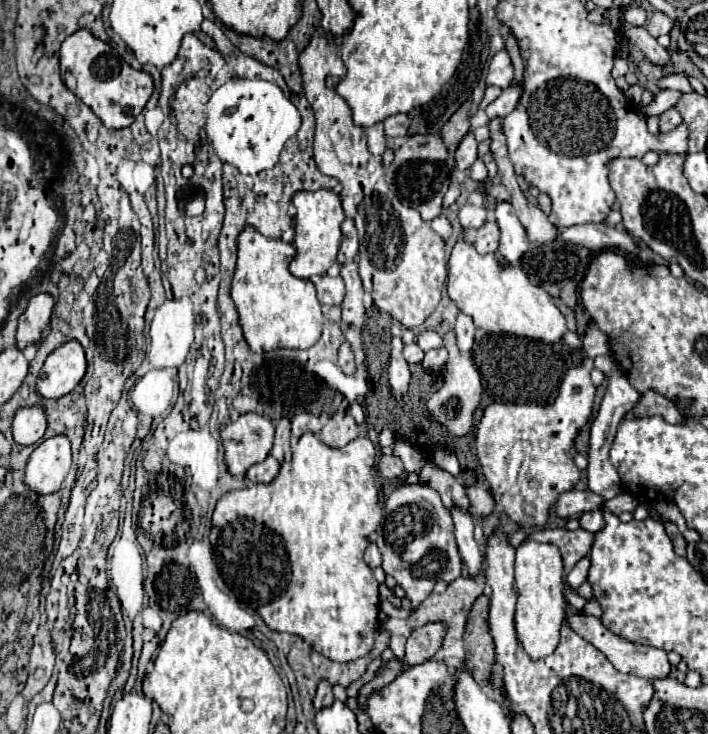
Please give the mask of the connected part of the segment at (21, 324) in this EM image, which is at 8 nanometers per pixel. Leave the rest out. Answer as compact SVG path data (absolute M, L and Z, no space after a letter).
M40 292L28 300L26 310L18 318L18 348L26 348L28 344L36 344L42 338L42 332L48 328L52 316L54 298L48 292Z

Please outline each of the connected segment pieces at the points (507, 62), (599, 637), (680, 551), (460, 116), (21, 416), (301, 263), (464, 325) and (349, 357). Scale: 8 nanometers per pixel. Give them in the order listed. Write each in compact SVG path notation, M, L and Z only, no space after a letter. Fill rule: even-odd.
M500 50L492 60L490 60L490 70L486 84L498 86L498 88L508 88L514 82L514 66L506 50Z
M574 610L568 620L570 622L570 628L582 636L584 640L588 640L590 644L594 644L602 654L608 656L608 660L620 670L620 672L630 672L630 674L636 674L636 676L642 676L642 678L664 678L670 674L670 664L668 664L668 658L666 658L666 652L664 650L658 650L658 648L652 648L652 646L638 646L622 636L616 636L614 632L610 632L602 622L600 618L584 612L584 610Z
M668 522L668 524L666 524L666 532L668 532L668 536L670 536L672 544L674 544L674 552L676 552L678 556L686 556L686 540L684 540L684 536L678 532L676 524Z
M466 104L466 106L462 106L460 110L456 110L454 116L442 126L442 140L446 142L446 148L448 148L450 154L458 148L460 140L462 140L464 134L470 130L468 116L470 116L470 110L468 110L468 104Z
M28 406L18 408L12 424L14 440L22 446L36 444L46 430L46 412L42 406Z
M300 190L294 194L292 204L296 206L296 216L294 216L296 258L290 264L290 272L298 278L320 276L336 260L338 246L342 240L340 224L344 222L344 210L340 204L340 196L334 194L332 190L316 190L316 192Z
M458 314L458 320L456 320L456 328L454 328L454 332L456 332L458 348L460 348L462 352L470 350L472 344L474 344L474 332L476 332L476 326L474 326L472 318L466 316L466 314Z
M344 342L344 344L340 346L340 350L338 350L338 366L340 366L346 374L352 374L352 372L356 370L356 366L354 366L354 354L352 354L348 342Z

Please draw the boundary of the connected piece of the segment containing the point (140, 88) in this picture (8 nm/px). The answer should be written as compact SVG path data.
M84 28L76 30L62 42L60 68L70 92L76 94L102 120L106 128L130 126L154 90L154 82L148 72L134 70L126 62L122 66L118 52Z

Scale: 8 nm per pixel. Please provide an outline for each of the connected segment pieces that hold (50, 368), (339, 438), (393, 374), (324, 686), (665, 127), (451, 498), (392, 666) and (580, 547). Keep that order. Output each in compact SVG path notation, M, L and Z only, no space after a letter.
M68 340L46 358L38 376L38 392L44 398L60 398L70 394L84 374L84 348L78 340Z
M344 416L344 418L330 418L322 432L318 434L318 438L330 446L330 448L342 448L346 446L348 442L352 442L354 438L358 438L358 424L350 418L350 416Z
M394 336L392 338L392 358L390 358L390 366L388 366L388 380L390 380L390 388L394 392L394 396L402 396L408 390L410 384L410 368L408 362L402 356L402 338Z
M322 680L320 684L318 684L318 690L316 690L316 698L314 698L314 706L316 706L316 710L320 710L320 708L326 708L326 706L330 706L334 702L334 694L332 694L332 686L326 682L326 680Z
M674 108L666 110L666 112L660 116L660 132L670 132L670 130L674 130L674 128L680 126L680 124L682 124L682 118L680 118L680 114L678 114Z
M428 462L420 470L420 482L434 488L440 494L440 498L448 510L450 510L450 506L454 506L454 502L458 502L458 506L466 506L466 510L472 508L470 498L466 496L466 486L460 484L454 476L450 476L440 466L434 466L432 462Z
M394 658L390 664L386 664L386 666L382 666L380 670L378 670L378 674L376 674L376 678L370 682L370 684L366 684L362 690L360 690L360 696L358 696L358 700L360 700L360 706L362 708L366 708L366 696L368 694L372 694L376 688L382 688L382 686L386 686L388 682L392 682L398 674L402 674L402 664Z
M556 528L556 530L532 530L528 534L528 538L524 542L536 540L536 542L550 542L554 546L558 546L560 554L562 554L562 562L564 562L564 574L568 574L574 564L584 558L590 552L592 546L592 538L594 534L590 534L588 530L566 530L566 528Z

